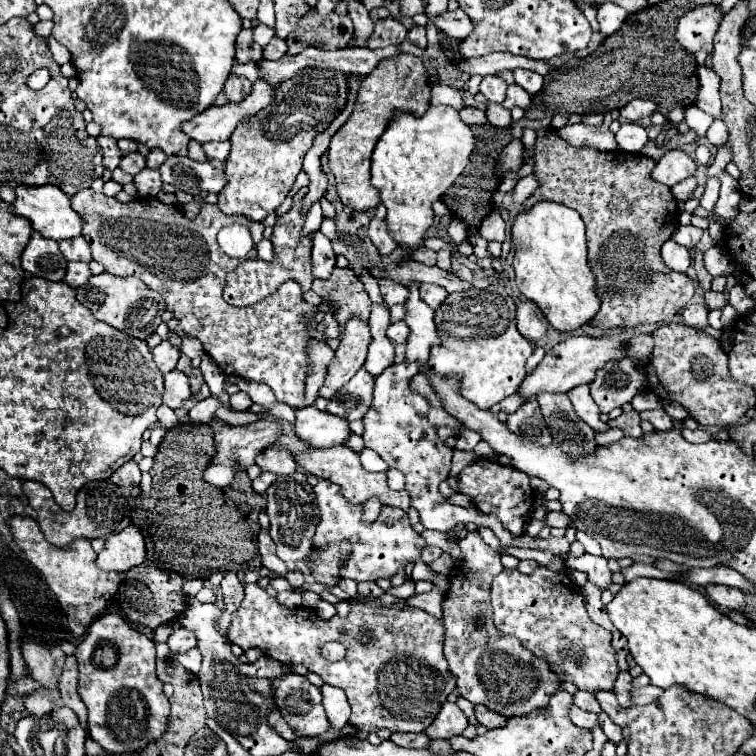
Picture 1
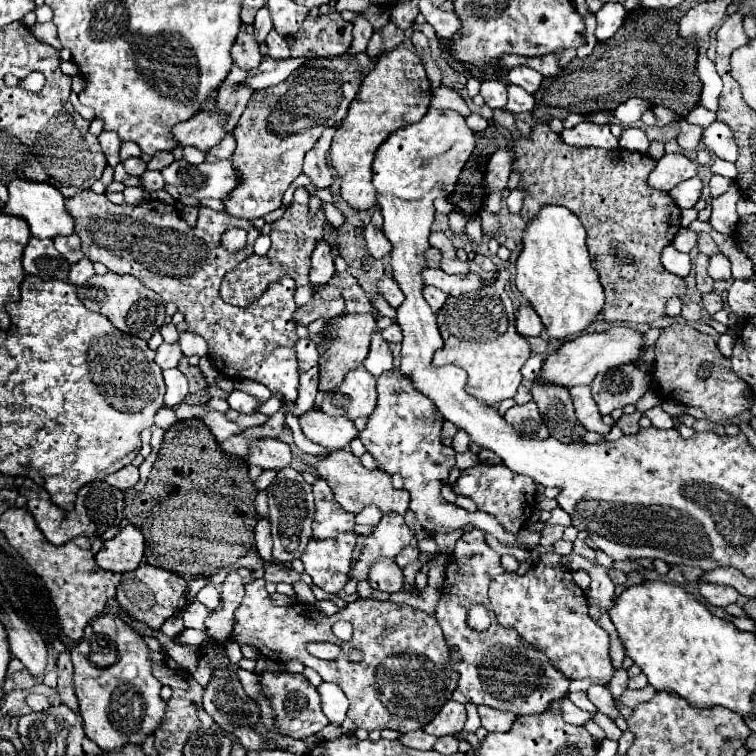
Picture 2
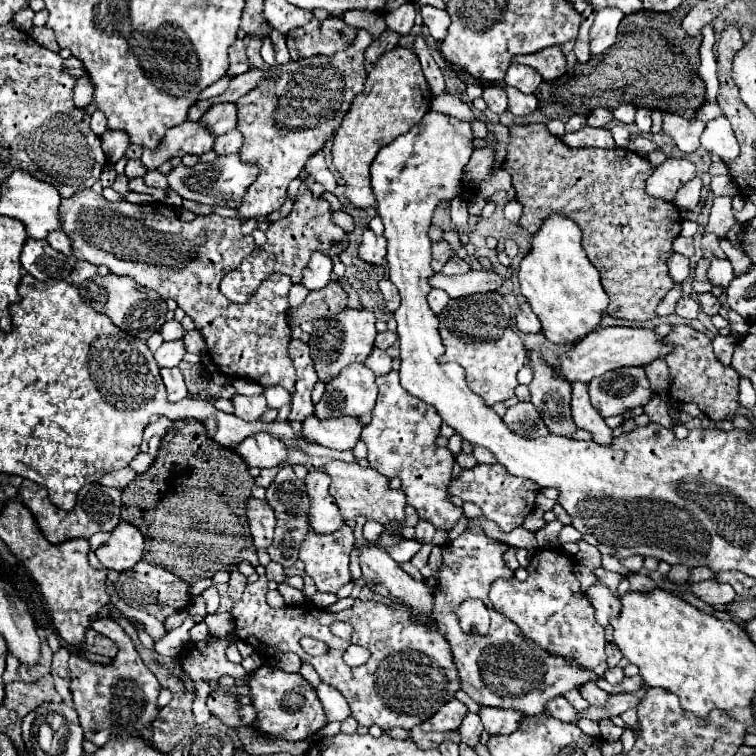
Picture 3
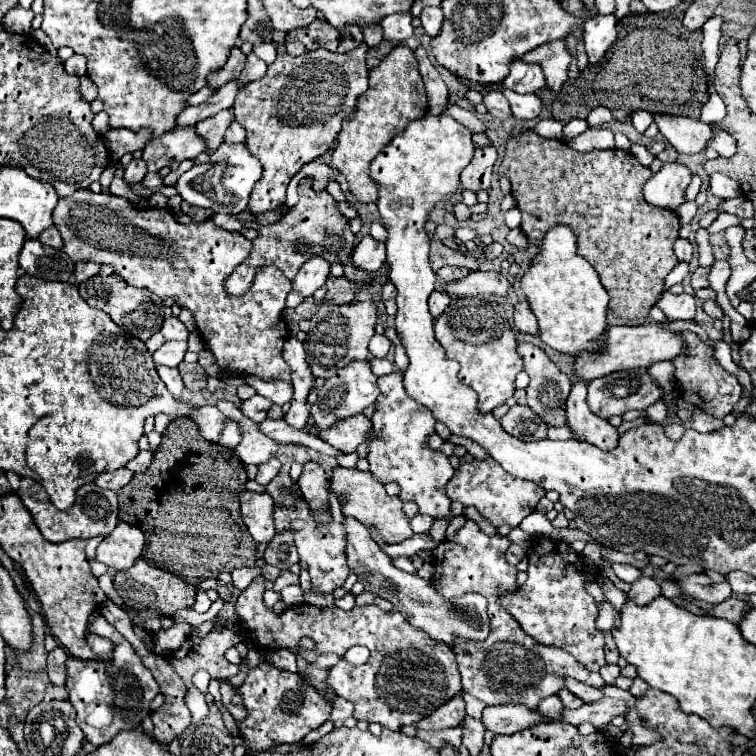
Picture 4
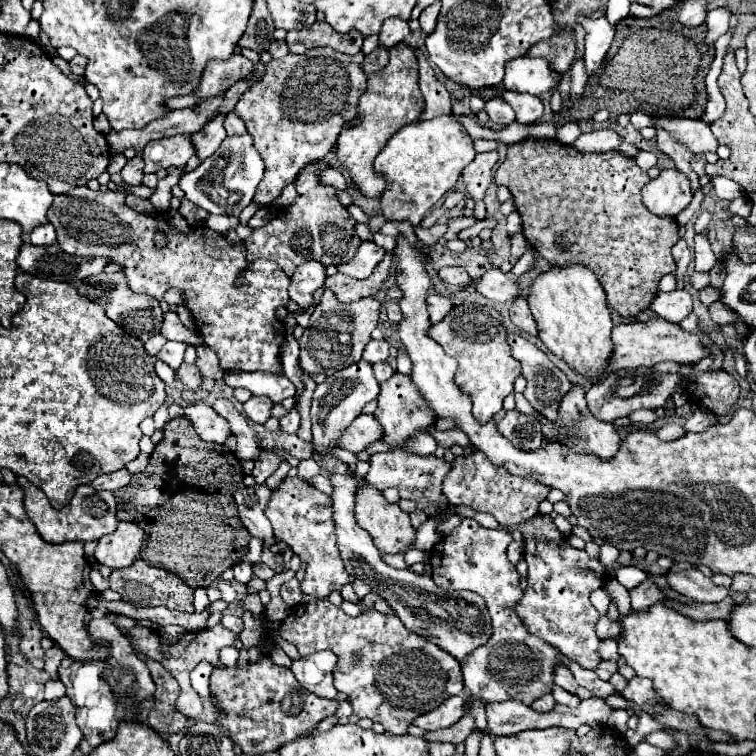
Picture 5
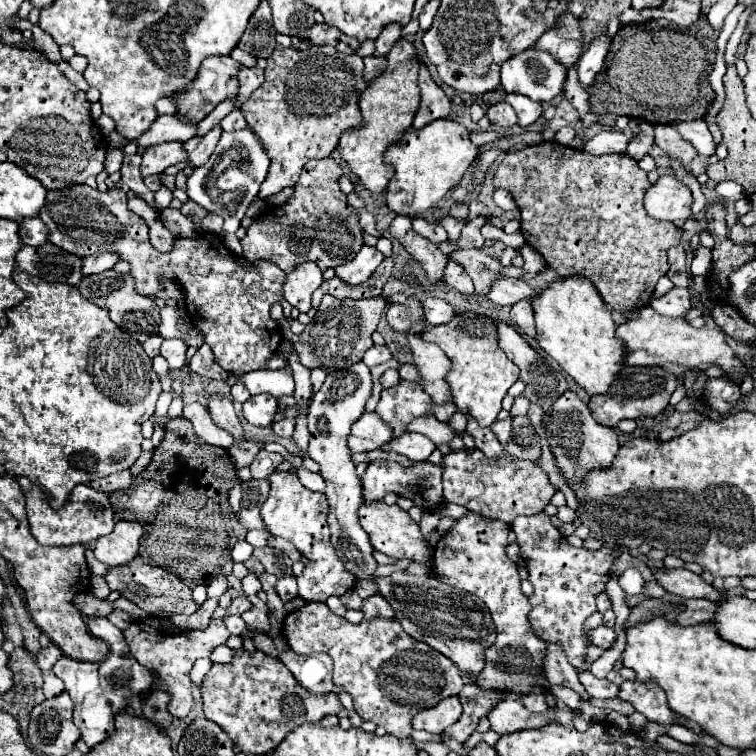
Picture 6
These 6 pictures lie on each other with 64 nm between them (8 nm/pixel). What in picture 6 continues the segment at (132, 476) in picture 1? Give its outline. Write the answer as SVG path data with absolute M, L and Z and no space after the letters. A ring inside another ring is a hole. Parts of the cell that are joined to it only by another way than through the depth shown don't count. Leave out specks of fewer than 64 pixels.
M122 470L122 472L110 474L110 476L106 476L106 478L96 478L96 480L90 482L90 486L96 488L96 490L102 490L102 492L108 492L108 494L110 494L110 492L114 492L114 490L124 490L124 488L128 488L128 486L130 486L130 478L132 478L130 470Z

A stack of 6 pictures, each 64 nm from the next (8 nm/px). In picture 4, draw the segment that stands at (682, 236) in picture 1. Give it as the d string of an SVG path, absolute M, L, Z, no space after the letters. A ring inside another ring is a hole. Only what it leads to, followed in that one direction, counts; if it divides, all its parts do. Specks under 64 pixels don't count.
M678 238L678 240L674 242L674 254L678 256L678 260L690 262L690 258L692 258L692 254L694 254L694 246L692 246L692 242L686 240L686 238Z

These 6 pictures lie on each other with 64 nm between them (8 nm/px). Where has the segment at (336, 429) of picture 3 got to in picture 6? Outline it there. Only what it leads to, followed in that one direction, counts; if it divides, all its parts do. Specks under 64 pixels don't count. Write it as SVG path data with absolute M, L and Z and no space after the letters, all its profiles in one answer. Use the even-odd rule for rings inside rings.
M366 412L360 416L360 420L356 420L356 424L352 424L348 448L350 452L368 452L380 448L388 440L392 440L392 430L374 412Z

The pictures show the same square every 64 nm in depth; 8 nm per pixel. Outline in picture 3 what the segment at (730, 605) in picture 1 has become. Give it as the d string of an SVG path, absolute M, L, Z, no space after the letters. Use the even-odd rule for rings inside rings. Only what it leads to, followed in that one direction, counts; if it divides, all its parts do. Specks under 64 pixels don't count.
M704 580L704 582L696 582L696 584L690 584L692 586L692 592L706 604L712 604L712 606L720 606L720 604L728 604L736 598L736 592L732 586L728 584L718 584L714 580Z

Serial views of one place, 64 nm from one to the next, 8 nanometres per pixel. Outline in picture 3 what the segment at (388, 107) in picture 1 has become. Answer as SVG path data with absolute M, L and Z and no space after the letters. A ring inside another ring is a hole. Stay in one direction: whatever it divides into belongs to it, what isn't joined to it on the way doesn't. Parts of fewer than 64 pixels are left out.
M394 48L384 52L370 70L364 92L360 92L346 112L340 128L332 138L332 162L344 178L344 196L356 208L374 206L374 192L370 186L370 164L378 150L390 144L396 136L408 132L430 108L430 88L422 74L418 56L410 48Z

